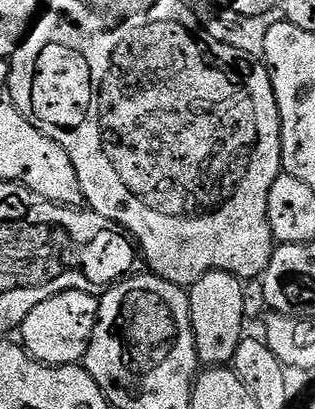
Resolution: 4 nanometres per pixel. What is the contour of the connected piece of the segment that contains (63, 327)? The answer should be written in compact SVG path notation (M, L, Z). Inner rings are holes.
M64 291L31 309L19 328L19 342L35 361L48 367L72 367L84 360L97 324L98 296L92 291Z

